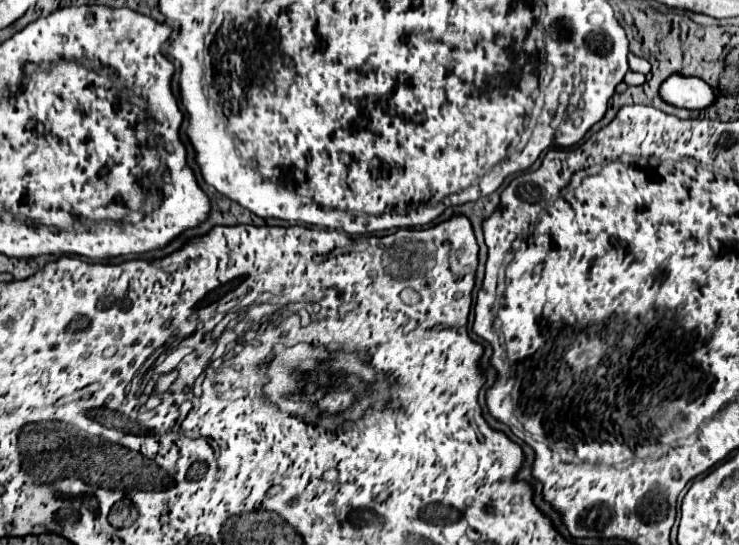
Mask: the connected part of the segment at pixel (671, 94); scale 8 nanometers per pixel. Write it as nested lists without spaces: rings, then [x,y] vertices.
[[[669,76],[661,88],[659,96],[663,102],[677,106],[677,108],[689,108],[689,110],[701,110],[707,108],[715,100],[715,92],[709,88],[707,82],[701,78],[687,78],[687,76]]]

